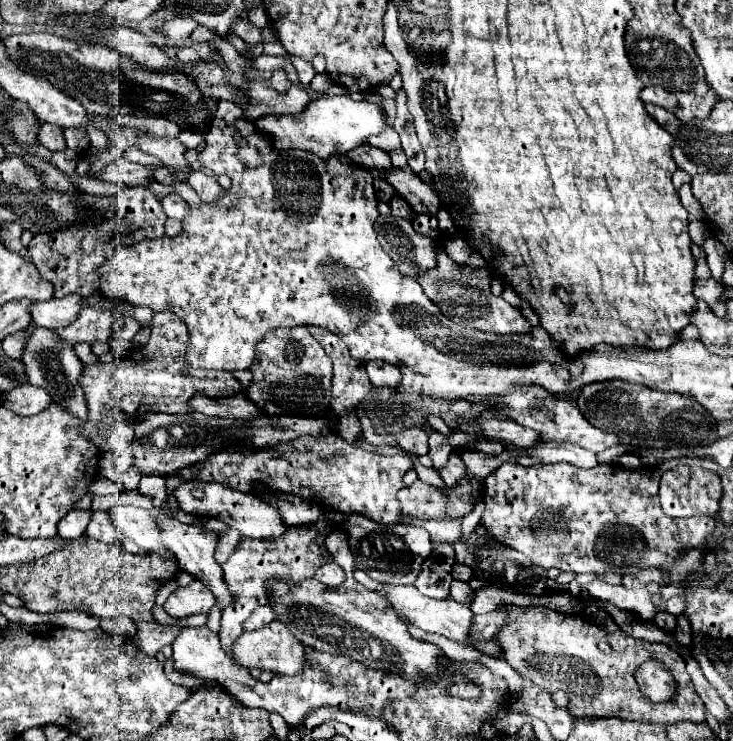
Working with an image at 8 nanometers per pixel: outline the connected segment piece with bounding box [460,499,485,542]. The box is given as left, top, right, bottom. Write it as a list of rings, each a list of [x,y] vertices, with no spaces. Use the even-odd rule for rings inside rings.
[[[481,499],[479,505],[476,505],[475,509],[466,517],[462,519],[462,535],[460,541],[466,541],[471,533],[473,532],[475,526],[481,522],[481,515],[485,510],[484,499]]]

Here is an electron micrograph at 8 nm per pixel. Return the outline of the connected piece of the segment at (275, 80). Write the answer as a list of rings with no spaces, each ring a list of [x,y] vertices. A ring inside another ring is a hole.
[[[275,71],[269,81],[271,81],[271,87],[273,87],[277,93],[287,93],[287,89],[291,87],[291,81],[287,79],[287,73],[285,73],[285,71]]]

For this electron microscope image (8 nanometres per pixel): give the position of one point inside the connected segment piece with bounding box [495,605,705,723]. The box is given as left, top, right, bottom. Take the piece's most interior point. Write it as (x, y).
(559, 651)

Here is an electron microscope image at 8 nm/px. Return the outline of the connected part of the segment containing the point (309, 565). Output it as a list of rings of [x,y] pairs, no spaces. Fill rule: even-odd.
[[[241,539],[239,547],[229,555],[229,559],[223,563],[223,573],[225,581],[229,585],[229,591],[233,591],[233,597],[237,603],[233,607],[227,607],[221,617],[221,629],[219,629],[219,639],[223,649],[229,653],[229,647],[233,645],[233,639],[241,635],[243,631],[243,621],[261,605],[269,605],[267,599],[267,579],[271,577],[281,577],[287,581],[303,581],[313,577],[313,573],[327,563],[327,553],[317,547],[317,545],[303,545],[303,543],[285,543],[285,541],[269,541],[269,539]]]

